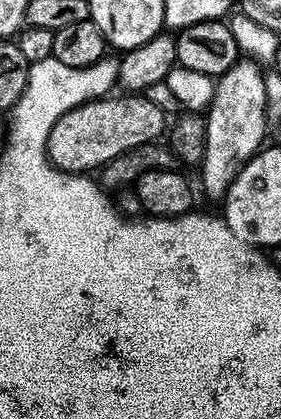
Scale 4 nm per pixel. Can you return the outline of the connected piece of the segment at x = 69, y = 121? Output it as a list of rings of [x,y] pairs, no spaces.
[[[104,96],[94,102],[86,102],[84,106],[74,106],[49,132],[47,137],[47,157],[56,170],[63,170],[66,174],[83,174],[95,172],[112,162],[117,156],[129,152],[138,146],[146,146],[164,137],[169,126],[168,115],[157,108],[145,96],[123,96],[127,98],[115,98],[116,96]]]

